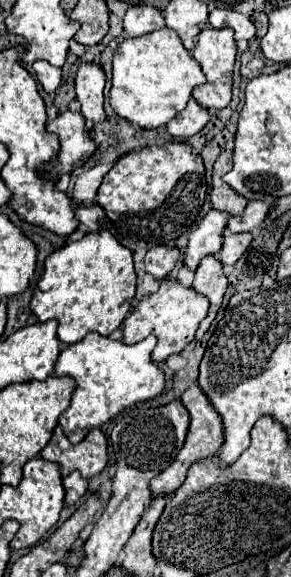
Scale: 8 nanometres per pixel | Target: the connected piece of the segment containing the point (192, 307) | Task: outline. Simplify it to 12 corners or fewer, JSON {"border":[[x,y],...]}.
{"border":[[164,279],[122,323],[122,341],[154,335],[162,363],[194,339],[208,299]]}

